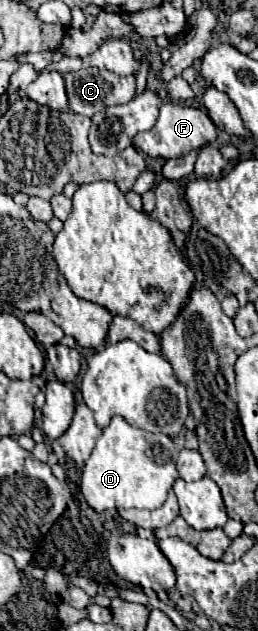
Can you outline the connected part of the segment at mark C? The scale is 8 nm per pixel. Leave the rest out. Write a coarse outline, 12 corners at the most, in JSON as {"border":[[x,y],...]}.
{"border":[[64,74],[70,110],[92,116],[136,96],[136,76]]}

